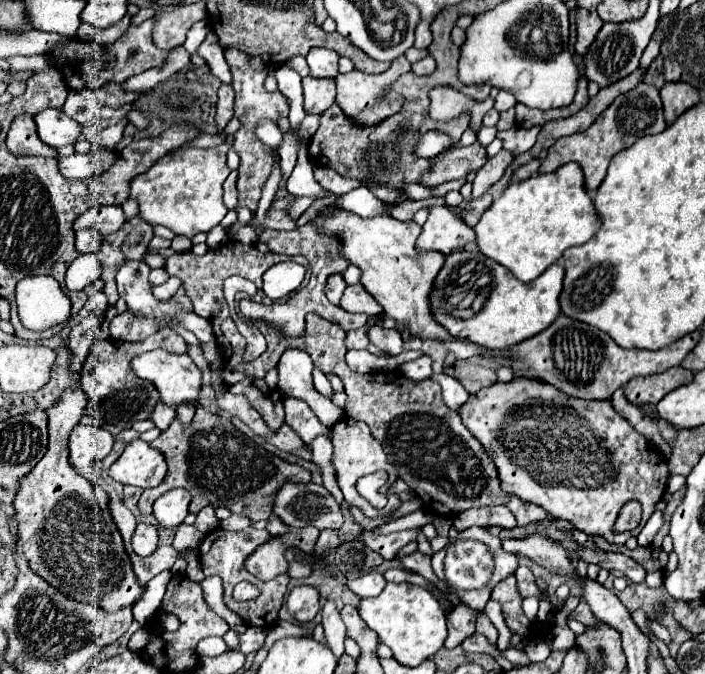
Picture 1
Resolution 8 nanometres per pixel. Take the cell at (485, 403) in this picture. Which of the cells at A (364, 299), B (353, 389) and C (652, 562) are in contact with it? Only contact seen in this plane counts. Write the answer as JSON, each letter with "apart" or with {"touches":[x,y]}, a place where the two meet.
{"A":"apart","B":{"touches":[497,469]},"C":{"touches":[607,541]}}

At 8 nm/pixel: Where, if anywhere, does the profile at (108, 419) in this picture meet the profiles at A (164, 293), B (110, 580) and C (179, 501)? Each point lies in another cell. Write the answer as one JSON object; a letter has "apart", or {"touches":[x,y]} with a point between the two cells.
{"A":"apart","B":{"touches":[85,396]},"C":"apart"}

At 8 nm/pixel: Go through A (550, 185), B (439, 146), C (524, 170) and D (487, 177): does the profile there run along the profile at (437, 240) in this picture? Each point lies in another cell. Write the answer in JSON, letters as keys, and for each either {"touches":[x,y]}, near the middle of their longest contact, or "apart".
{"A":{"touches":[474,234]},"B":"apart","C":"apart","D":"apart"}

